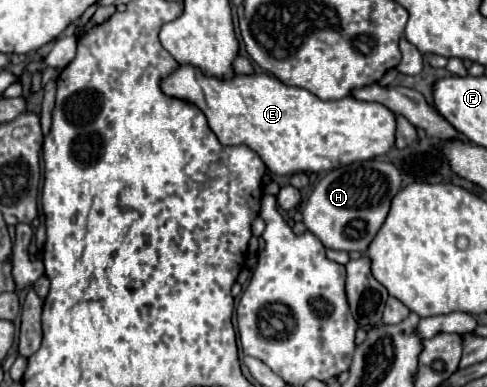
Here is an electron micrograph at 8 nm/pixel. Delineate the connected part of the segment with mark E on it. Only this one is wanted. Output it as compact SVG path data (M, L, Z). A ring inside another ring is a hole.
M185 64L161 80L161 90L169 98L195 104L207 116L209 128L221 144L243 144L251 148L277 176L329 172L337 166L381 156L395 142L395 114L387 106L361 102L351 96L321 100L309 90L285 86L269 74L217 78Z

